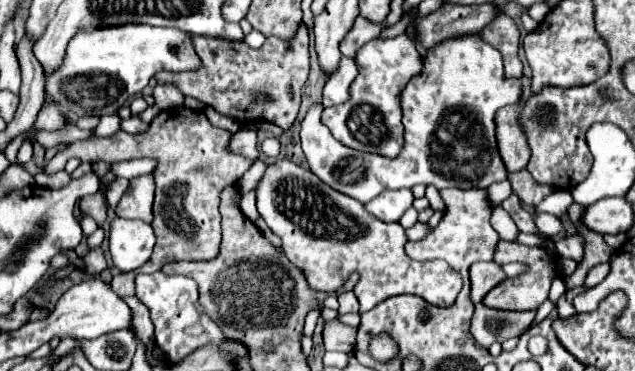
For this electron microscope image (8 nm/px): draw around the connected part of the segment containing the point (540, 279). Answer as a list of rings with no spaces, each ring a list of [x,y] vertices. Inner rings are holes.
[[[498,242],[496,254],[494,254],[496,262],[514,262],[514,260],[522,260],[530,266],[530,270],[518,278],[508,278],[506,282],[498,284],[494,290],[490,290],[484,298],[484,304],[490,308],[498,308],[498,310],[534,310],[538,308],[546,298],[548,298],[548,290],[552,284],[552,278],[558,276],[558,258],[552,256],[548,250],[544,248],[532,248],[532,246],[524,246],[518,242]],[[530,274],[530,282],[526,282]]]

